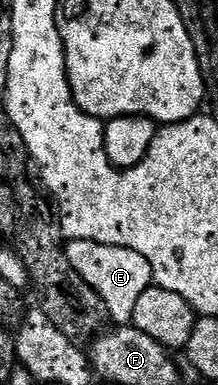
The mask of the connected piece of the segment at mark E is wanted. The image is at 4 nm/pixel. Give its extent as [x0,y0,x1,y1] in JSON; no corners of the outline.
[64,239,153,324]

